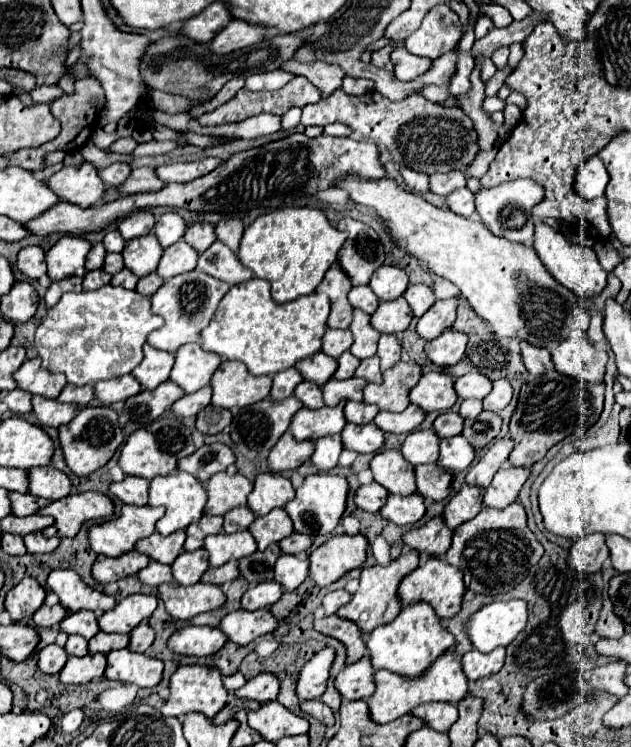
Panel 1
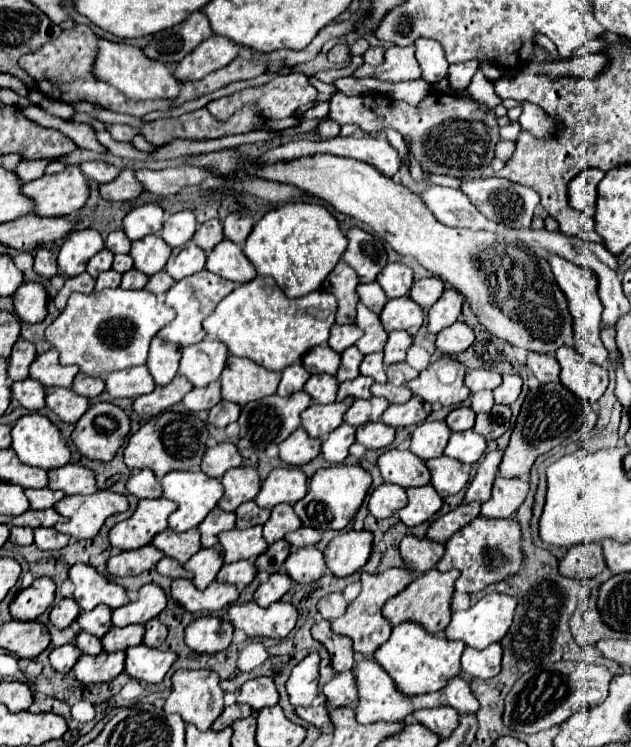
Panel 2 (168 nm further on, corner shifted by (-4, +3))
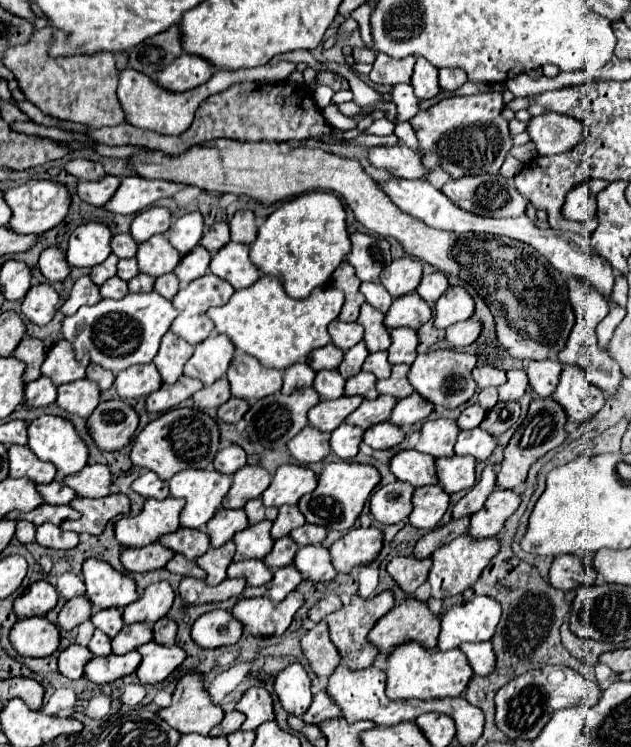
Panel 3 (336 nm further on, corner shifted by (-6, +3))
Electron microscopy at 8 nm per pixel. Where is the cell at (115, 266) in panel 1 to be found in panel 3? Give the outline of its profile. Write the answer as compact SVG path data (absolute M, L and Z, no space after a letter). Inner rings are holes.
M122 258L122 260L118 262L118 276L120 276L122 280L128 282L128 280L134 278L138 272L140 272L140 270L138 270L136 258Z

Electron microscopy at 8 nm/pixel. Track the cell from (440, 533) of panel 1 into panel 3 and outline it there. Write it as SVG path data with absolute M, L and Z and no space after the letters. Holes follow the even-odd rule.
M396 556L388 562L388 572L402 586L404 592L412 594L428 578L430 566L430 558L418 560L414 556Z

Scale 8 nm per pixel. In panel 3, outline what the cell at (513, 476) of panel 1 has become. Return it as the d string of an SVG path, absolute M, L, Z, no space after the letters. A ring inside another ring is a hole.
M496 488L482 510L472 514L470 518L470 536L474 538L486 538L486 536L496 536L506 518L510 518L516 508L520 506L522 498L516 490L506 490L506 488Z

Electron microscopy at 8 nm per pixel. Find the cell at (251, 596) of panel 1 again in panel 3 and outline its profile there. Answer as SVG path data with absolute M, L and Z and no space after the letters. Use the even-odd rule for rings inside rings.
M294 566L278 568L278 570L274 572L272 582L268 584L266 596L268 596L272 602L280 602L280 600L284 600L286 594L290 594L292 590L296 590L296 586L298 586L300 582L302 582L302 576L300 576L300 572L298 572Z

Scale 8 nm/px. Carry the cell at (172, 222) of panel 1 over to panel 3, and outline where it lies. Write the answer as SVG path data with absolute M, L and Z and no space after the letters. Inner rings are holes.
M190 212L190 214L184 214L182 218L178 218L170 226L170 230L166 232L166 236L168 236L168 242L180 254L186 254L186 252L190 252L200 242L202 230L204 230L202 214L200 212Z

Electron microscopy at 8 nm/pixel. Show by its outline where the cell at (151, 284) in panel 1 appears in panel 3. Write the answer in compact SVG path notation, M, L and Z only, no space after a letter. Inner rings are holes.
M164 274L164 276L158 276L156 278L156 282L154 282L154 290L160 294L160 296L164 296L164 298L168 298L168 300L172 300L174 298L174 294L178 292L178 278L176 278L176 274Z

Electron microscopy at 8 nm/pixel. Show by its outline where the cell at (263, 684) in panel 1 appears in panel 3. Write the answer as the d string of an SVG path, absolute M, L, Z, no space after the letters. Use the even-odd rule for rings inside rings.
M262 686L248 688L240 698L236 710L246 714L246 722L242 724L244 730L256 730L260 724L274 720L274 700Z

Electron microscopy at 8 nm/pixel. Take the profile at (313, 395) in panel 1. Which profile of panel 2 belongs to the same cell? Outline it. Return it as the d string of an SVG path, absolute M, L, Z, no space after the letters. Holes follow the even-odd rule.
M314 374L306 382L304 390L312 396L314 402L318 402L318 404L330 404L330 402L336 400L338 380L334 376L328 376L328 374Z

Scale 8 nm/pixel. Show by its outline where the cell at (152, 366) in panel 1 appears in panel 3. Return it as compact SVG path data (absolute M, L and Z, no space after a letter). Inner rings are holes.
M166 332L160 344L160 350L154 358L154 364L162 376L162 382L166 384L174 384L178 380L178 376L182 376L182 368L186 364L186 360L192 356L192 346L178 338L172 332Z

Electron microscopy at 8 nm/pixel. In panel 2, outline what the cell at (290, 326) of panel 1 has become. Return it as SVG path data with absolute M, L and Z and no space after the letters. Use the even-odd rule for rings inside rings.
M256 276L228 294L216 310L202 322L210 338L228 346L230 354L244 356L268 370L284 370L298 362L310 348L326 344L336 316L336 296L316 290L304 298L286 298L270 276Z

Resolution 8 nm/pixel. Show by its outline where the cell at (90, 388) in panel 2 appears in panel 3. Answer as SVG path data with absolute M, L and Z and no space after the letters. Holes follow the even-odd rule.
M90 364L86 368L86 378L92 380L92 382L96 382L98 388L100 388L100 392L108 390L112 386L112 382L114 382L114 374L108 372L108 370L104 370L104 368L100 368L100 366L96 366L96 364Z

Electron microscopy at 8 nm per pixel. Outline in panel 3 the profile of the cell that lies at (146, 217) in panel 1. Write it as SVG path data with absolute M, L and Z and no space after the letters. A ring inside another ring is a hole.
M148 208L140 214L136 214L132 226L130 226L130 234L136 242L144 242L154 234L164 234L170 228L170 212L168 208Z

